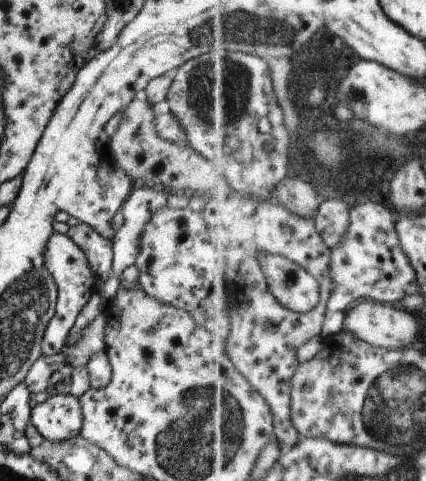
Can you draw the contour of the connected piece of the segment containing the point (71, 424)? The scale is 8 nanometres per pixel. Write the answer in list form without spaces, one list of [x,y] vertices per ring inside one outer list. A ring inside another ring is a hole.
[[[54,390],[48,400],[30,409],[30,420],[50,442],[73,439],[83,427],[81,402],[76,395],[62,396]]]

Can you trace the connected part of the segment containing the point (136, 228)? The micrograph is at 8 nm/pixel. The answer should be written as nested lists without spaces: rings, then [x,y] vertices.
[[[149,185],[143,188],[132,188],[131,193],[127,196],[127,199],[122,205],[122,214],[124,215],[124,223],[120,230],[115,232],[115,236],[112,240],[113,248],[113,267],[112,273],[110,273],[109,279],[106,284],[100,289],[101,297],[103,298],[103,310],[105,304],[113,298],[116,291],[121,286],[121,276],[126,267],[135,264],[136,257],[139,255],[139,244],[143,230],[150,222],[151,216],[154,212],[158,212],[161,208],[166,207],[166,199],[168,193],[165,190],[158,190],[152,188]]]

